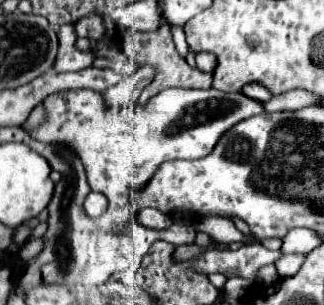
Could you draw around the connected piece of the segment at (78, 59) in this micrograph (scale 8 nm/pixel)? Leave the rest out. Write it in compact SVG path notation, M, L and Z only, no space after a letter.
M73 50L73 52L67 52L63 56L59 56L53 64L53 72L57 74L63 74L63 72L77 72L77 70L83 70L87 66L91 66L95 60L95 56L91 52L81 52L81 50Z

